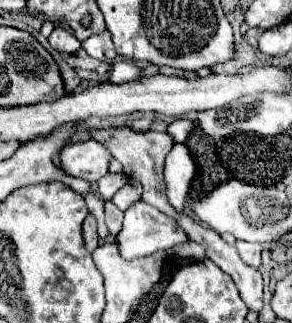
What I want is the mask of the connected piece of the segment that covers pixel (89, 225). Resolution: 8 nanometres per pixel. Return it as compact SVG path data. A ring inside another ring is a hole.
M88 215L84 221L84 241L86 241L86 249L94 251L98 247L98 233L96 233L96 219L94 215Z

